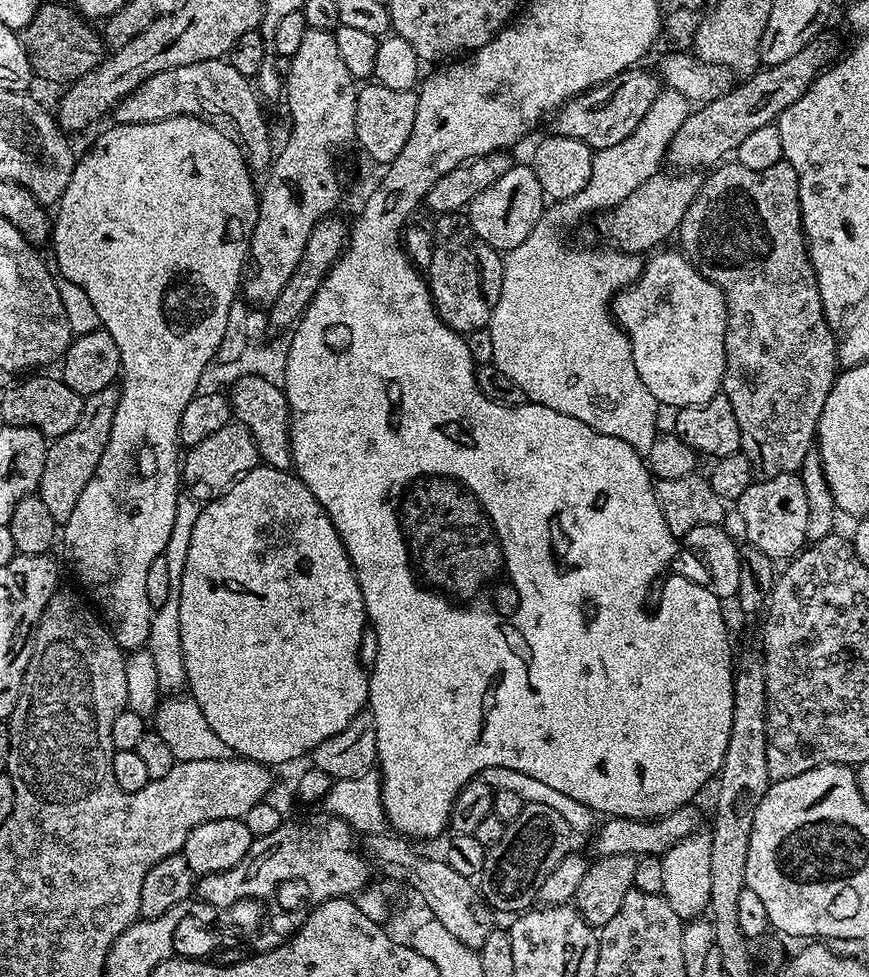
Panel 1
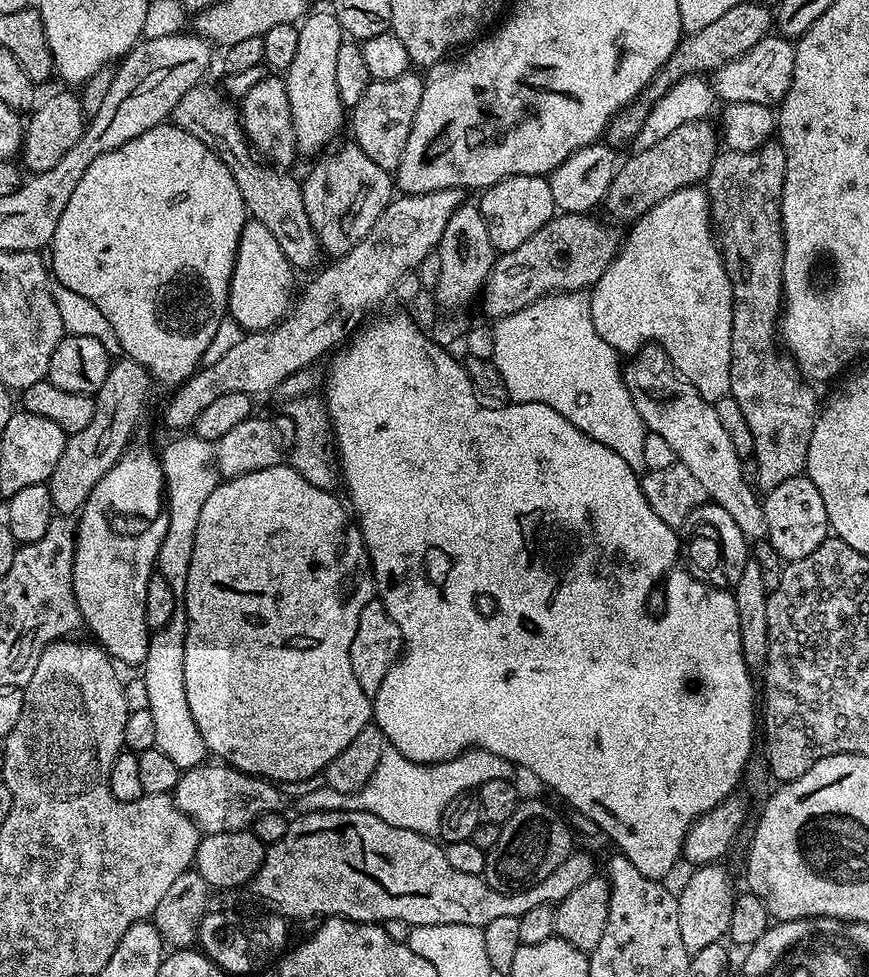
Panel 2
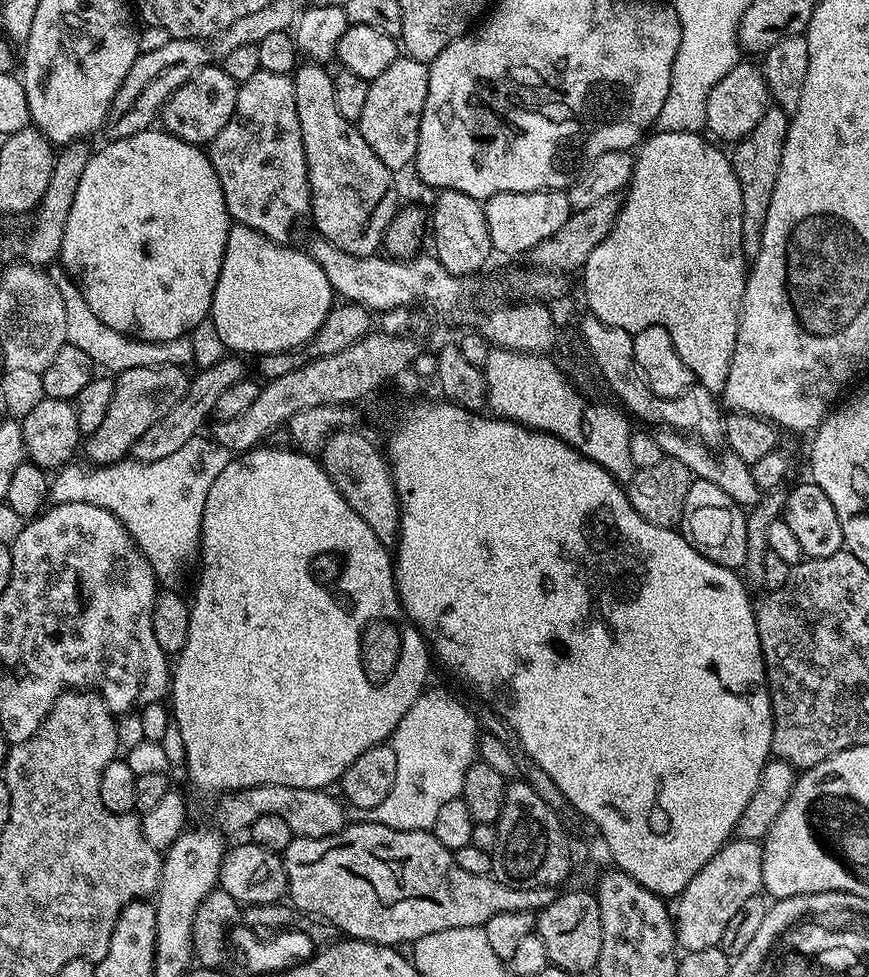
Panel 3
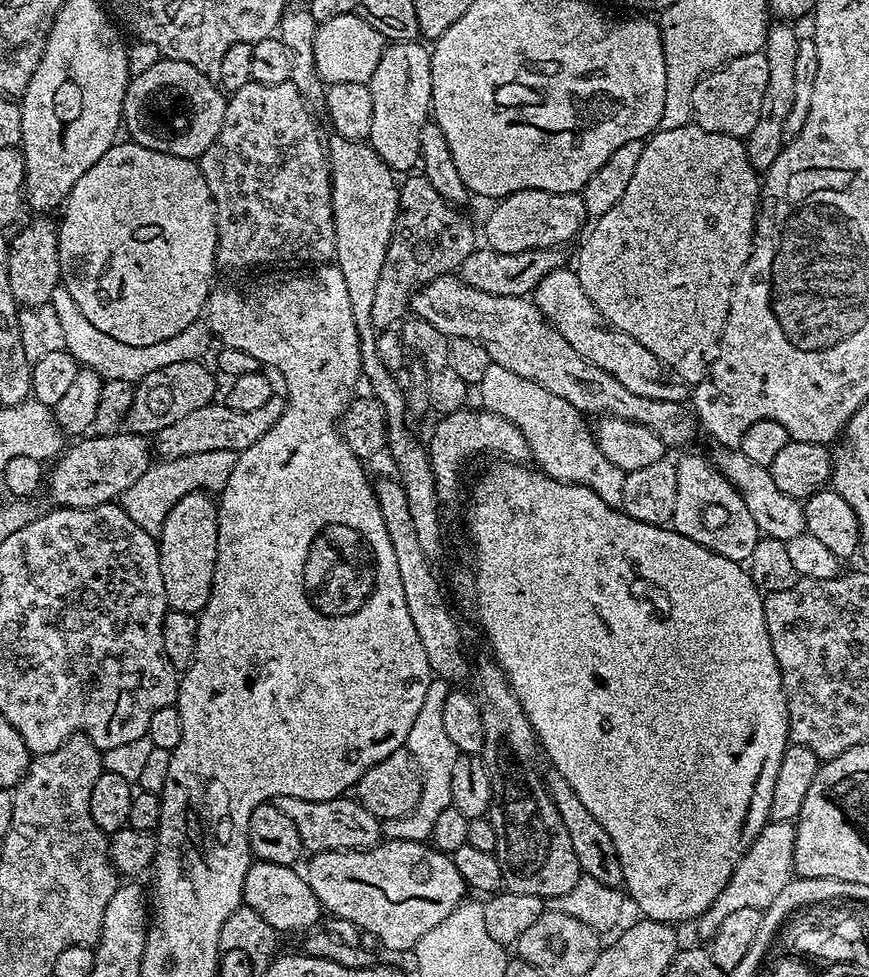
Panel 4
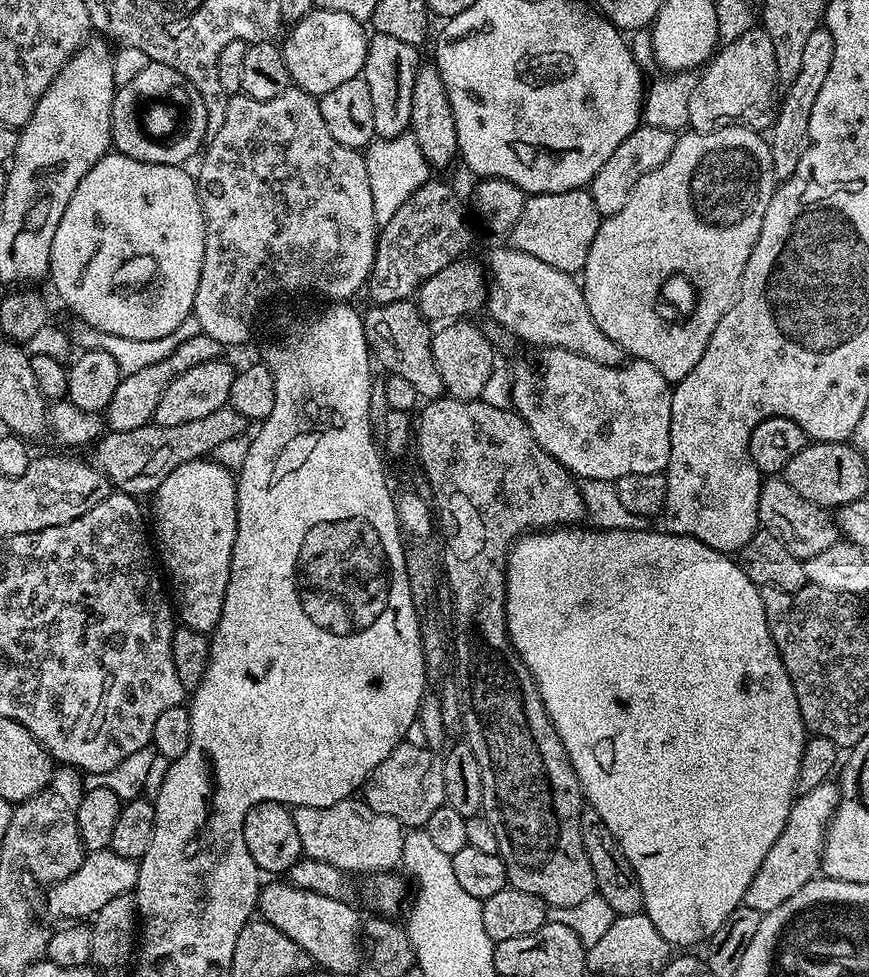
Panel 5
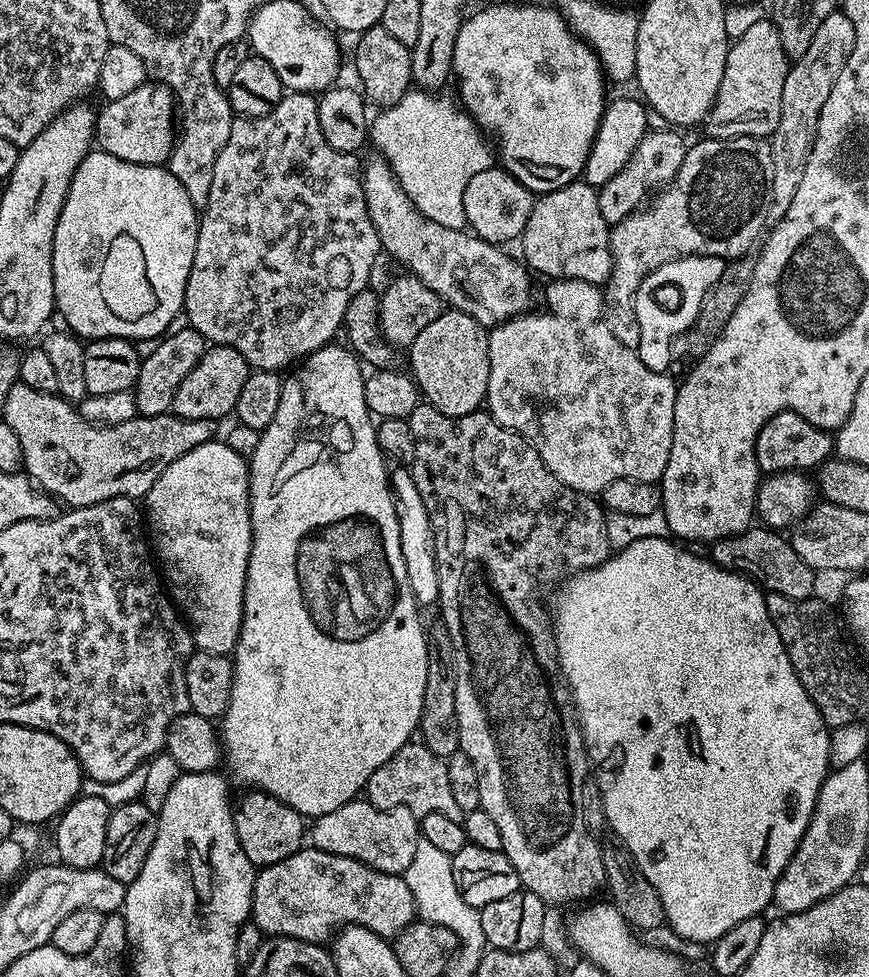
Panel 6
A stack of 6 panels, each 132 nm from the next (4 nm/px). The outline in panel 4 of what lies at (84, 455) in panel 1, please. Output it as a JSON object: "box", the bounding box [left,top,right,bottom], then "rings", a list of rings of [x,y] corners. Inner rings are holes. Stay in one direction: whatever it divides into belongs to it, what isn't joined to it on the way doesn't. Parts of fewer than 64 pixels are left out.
{"box":[124,360,217,437],"rings":[[[199,360],[173,362],[171,366],[162,366],[162,370],[154,370],[154,374],[146,374],[146,378],[136,381],[132,390],[130,410],[124,419],[124,428],[137,432],[140,436],[151,437],[166,430],[166,426],[178,422],[178,418],[213,403],[217,399],[217,373],[206,365],[207,363]]]}

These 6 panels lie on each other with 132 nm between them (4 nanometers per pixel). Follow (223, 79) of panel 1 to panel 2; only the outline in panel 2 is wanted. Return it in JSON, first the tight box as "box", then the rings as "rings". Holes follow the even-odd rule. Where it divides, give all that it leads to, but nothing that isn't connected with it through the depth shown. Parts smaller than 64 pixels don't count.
{"box":[170,82,322,269],"rings":[[[201,82],[186,94],[182,94],[182,98],[174,106],[170,120],[176,127],[194,134],[210,151],[222,157],[234,182],[238,182],[247,215],[262,222],[262,226],[266,226],[266,230],[274,234],[278,246],[282,246],[282,254],[286,254],[293,269],[315,269],[315,264],[319,262],[320,256],[322,257],[322,249],[314,234],[314,226],[310,226],[310,218],[306,218],[301,181],[292,176],[283,176],[280,173],[283,171],[269,166],[257,155],[244,134],[237,105],[226,98],[219,87],[211,88],[208,82]]]}

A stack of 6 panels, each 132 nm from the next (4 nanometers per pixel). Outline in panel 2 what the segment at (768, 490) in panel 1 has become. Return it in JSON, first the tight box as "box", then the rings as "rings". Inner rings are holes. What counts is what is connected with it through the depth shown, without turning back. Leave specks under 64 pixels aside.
{"box":[762,474,830,562],"rings":[[[801,474],[782,482],[782,486],[774,486],[762,500],[764,521],[766,522],[767,541],[778,550],[780,559],[787,562],[806,558],[806,554],[814,554],[824,540],[829,539],[830,529],[826,518],[826,505],[822,502],[822,494],[818,494],[818,486],[806,475]]]}

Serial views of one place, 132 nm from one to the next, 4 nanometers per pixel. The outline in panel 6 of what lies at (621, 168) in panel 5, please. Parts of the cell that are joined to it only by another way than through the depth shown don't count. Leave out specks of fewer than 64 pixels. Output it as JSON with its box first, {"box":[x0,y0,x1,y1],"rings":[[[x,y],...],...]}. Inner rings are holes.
{"box":[598,126,689,226],"rings":[[[668,126],[661,129],[661,132],[649,130],[622,170],[598,188],[598,207],[602,209],[602,218],[606,218],[609,226],[622,222],[632,212],[639,212],[649,197],[669,184],[674,174],[678,174],[678,166],[682,166],[682,158],[686,158],[689,145],[684,144],[679,131]]]}

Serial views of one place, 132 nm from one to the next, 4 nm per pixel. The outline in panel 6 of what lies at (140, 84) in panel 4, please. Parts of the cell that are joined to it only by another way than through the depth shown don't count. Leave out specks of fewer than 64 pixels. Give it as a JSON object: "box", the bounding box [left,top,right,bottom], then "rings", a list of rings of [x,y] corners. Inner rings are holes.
{"box":[95,80,176,166],"rings":[[[149,80],[133,93],[107,101],[103,106],[96,117],[95,139],[101,151],[135,165],[162,166],[167,163],[176,141],[174,135],[176,103],[170,88]]]}

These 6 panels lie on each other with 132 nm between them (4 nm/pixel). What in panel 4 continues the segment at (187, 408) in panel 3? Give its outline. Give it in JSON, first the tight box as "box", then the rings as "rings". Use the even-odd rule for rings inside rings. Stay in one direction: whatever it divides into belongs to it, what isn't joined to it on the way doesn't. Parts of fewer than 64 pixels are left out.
{"box":[51,430,154,508],"rings":[[[121,430],[109,436],[80,438],[51,465],[52,504],[61,508],[93,508],[113,503],[124,495],[154,463],[154,452],[147,436]]]}

